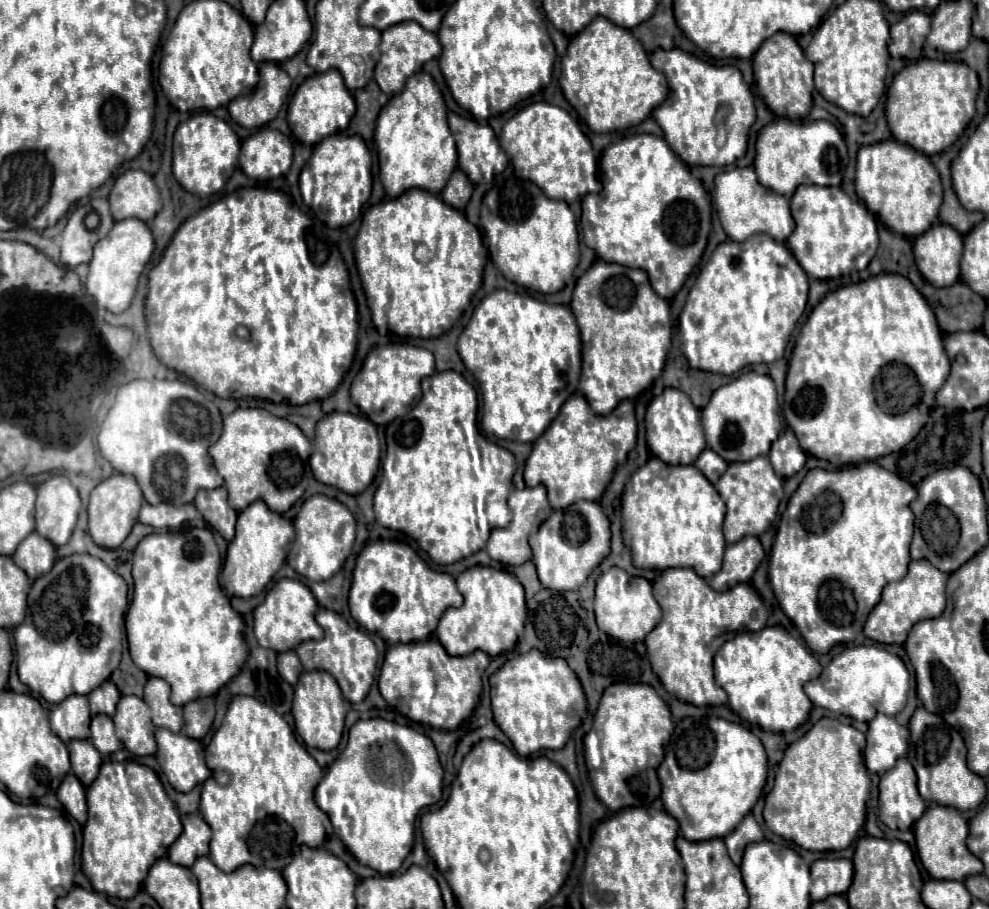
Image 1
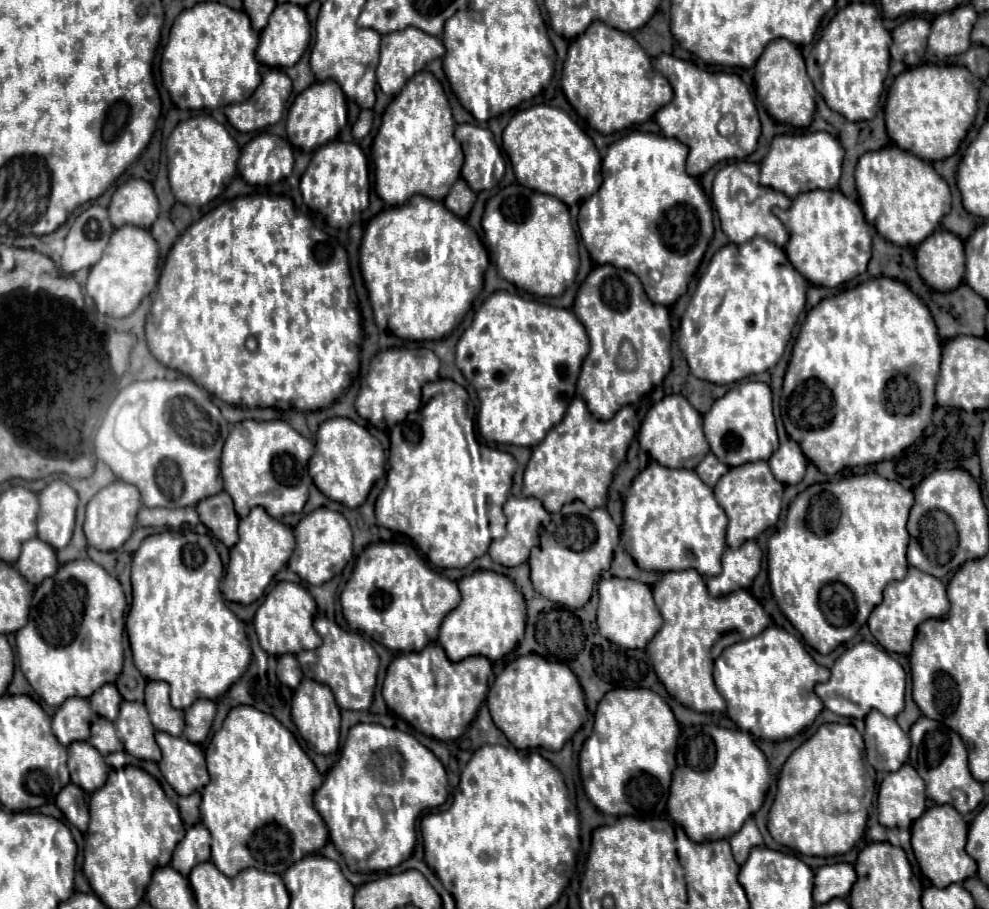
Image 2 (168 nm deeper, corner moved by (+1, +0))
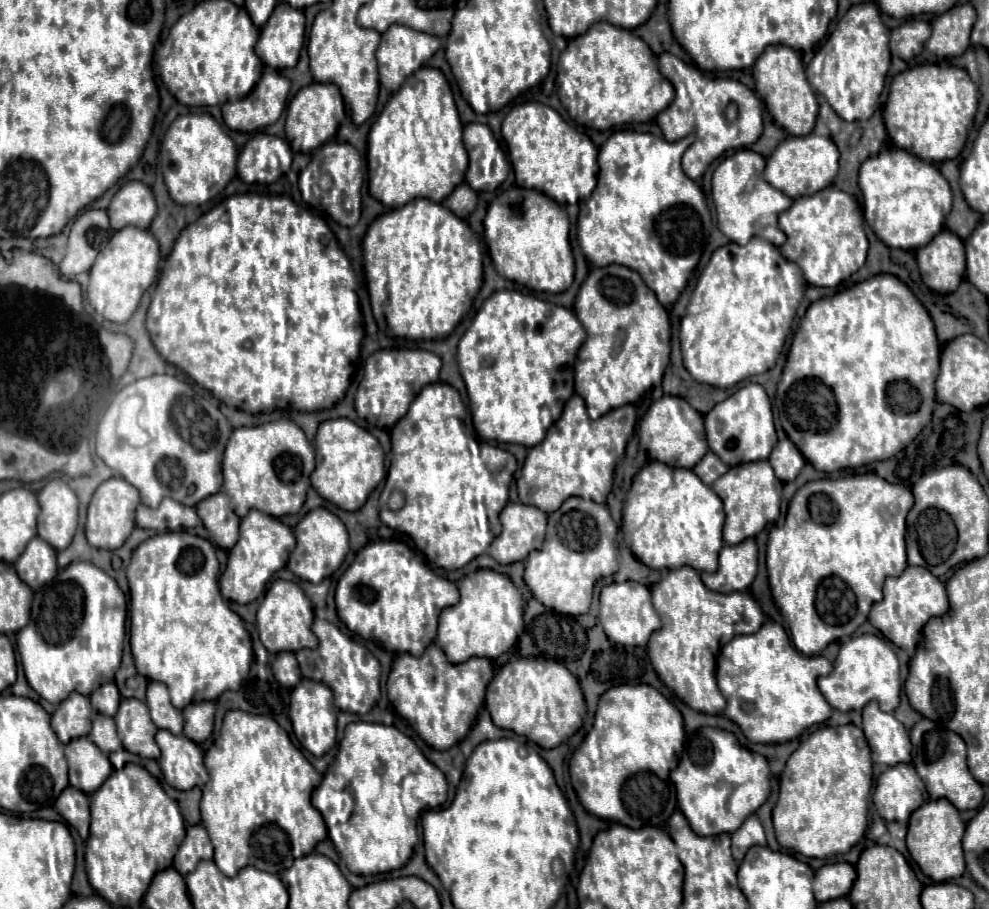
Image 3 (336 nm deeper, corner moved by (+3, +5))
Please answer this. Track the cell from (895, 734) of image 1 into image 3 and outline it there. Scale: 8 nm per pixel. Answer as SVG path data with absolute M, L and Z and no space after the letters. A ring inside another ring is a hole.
M876 702L864 706L862 730L872 748L872 760L876 764L894 766L898 762L912 760L912 746L908 730L894 718L894 714L882 712Z

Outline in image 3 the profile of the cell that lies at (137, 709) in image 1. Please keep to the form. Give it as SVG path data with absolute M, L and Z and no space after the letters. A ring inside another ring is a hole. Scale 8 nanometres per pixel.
M136 698L122 700L114 720L118 726L118 736L128 752L138 754L142 758L160 758L160 750L154 740L158 728L150 720L146 702L140 702Z

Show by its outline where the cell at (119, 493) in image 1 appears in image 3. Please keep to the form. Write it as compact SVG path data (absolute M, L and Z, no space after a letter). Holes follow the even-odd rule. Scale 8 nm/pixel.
M110 478L98 486L98 490L92 496L92 502L88 506L88 520L86 520L86 538L90 546L104 548L104 550L116 550L120 548L130 532L134 530L134 512L140 502L138 490L126 482L124 478Z

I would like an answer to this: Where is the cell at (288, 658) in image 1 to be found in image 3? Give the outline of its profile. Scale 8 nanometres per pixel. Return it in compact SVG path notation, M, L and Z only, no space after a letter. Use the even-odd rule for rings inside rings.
M280 652L272 664L272 672L274 678L284 686L284 688L292 688L300 682L300 666L296 662L294 652Z

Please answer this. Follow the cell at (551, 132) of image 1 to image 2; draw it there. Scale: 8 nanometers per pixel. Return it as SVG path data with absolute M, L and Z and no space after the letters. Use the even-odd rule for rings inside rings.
M534 105L516 113L504 129L502 147L510 157L520 185L576 205L598 191L602 183L600 153L594 141L558 107Z

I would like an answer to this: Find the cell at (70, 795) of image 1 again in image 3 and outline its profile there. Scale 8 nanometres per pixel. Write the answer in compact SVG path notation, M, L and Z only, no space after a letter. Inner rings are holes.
M68 786L60 794L60 798L54 804L54 808L72 828L78 830L82 840L88 838L88 832L90 832L90 810L88 810L88 796L86 794L82 794L80 790L74 790L72 786Z

